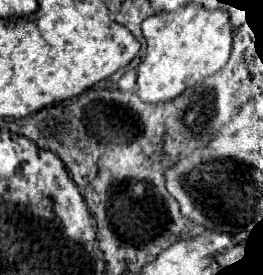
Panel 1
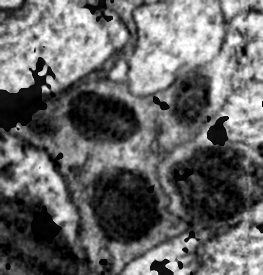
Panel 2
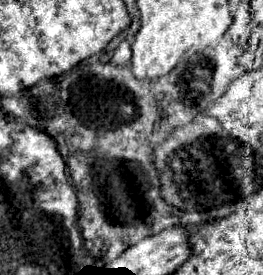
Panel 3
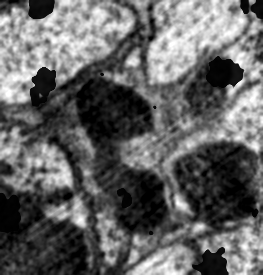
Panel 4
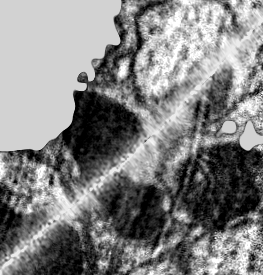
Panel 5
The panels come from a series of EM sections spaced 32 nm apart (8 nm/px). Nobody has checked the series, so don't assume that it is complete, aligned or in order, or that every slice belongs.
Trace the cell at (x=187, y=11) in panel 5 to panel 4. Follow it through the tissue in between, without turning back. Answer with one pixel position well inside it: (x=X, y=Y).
(x=205, y=18)

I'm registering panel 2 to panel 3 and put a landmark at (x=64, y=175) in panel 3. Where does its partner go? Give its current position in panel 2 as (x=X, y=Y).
(x=64, y=191)

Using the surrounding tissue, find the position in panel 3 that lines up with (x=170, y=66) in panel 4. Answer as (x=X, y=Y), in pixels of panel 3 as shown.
(x=156, y=55)

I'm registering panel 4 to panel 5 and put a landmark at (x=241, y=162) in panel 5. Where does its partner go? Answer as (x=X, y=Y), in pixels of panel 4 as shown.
(x=236, y=165)

